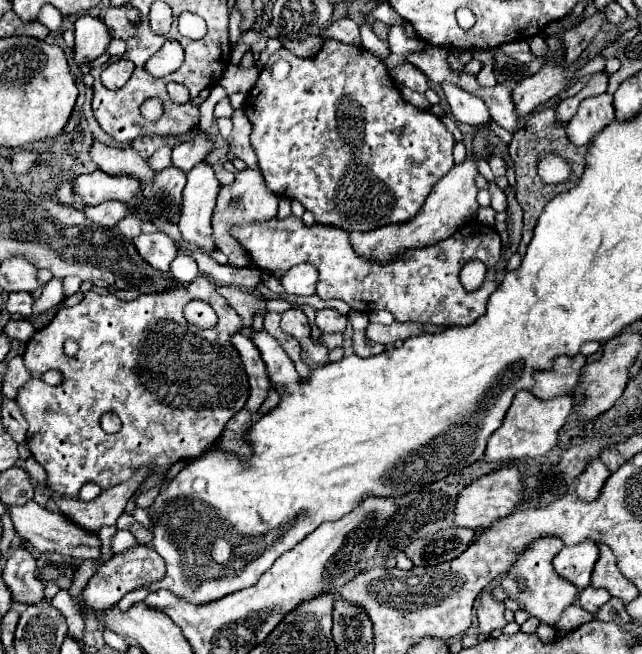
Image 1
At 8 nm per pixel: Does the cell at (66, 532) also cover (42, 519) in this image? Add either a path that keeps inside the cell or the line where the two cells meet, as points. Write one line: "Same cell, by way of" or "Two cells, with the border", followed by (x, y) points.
Same cell, by way of (55, 524)

